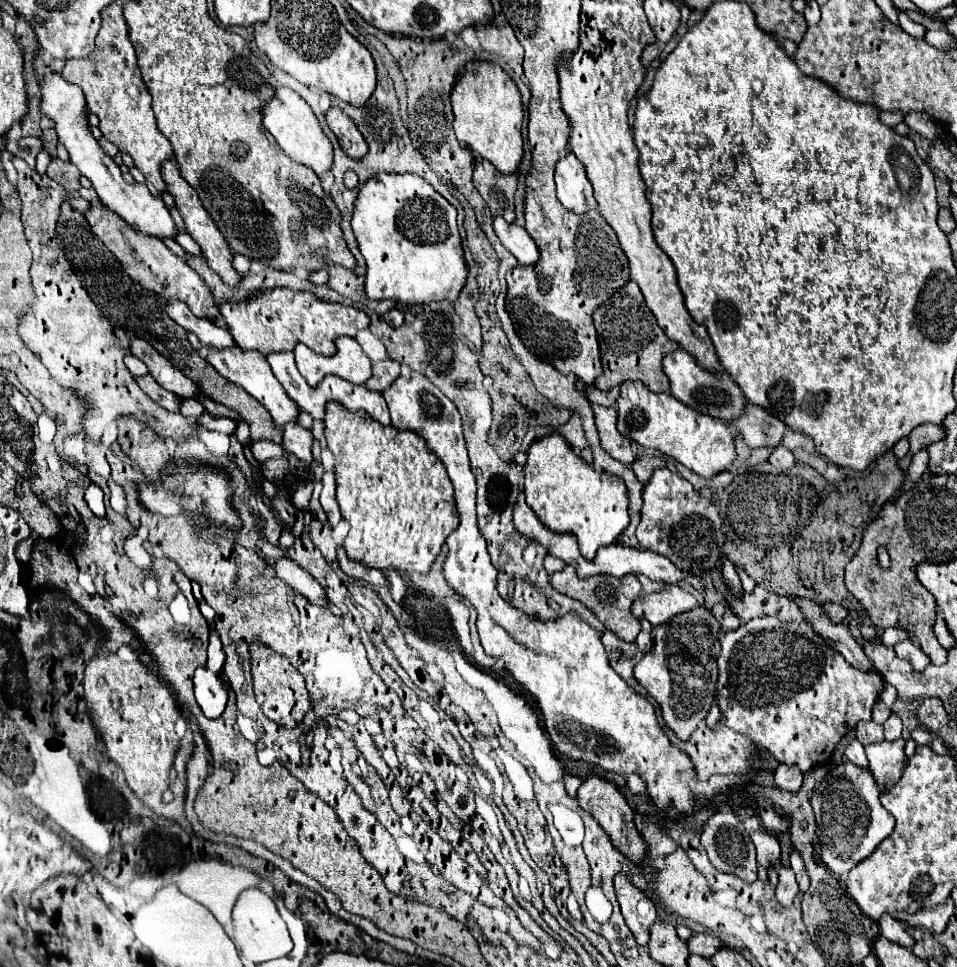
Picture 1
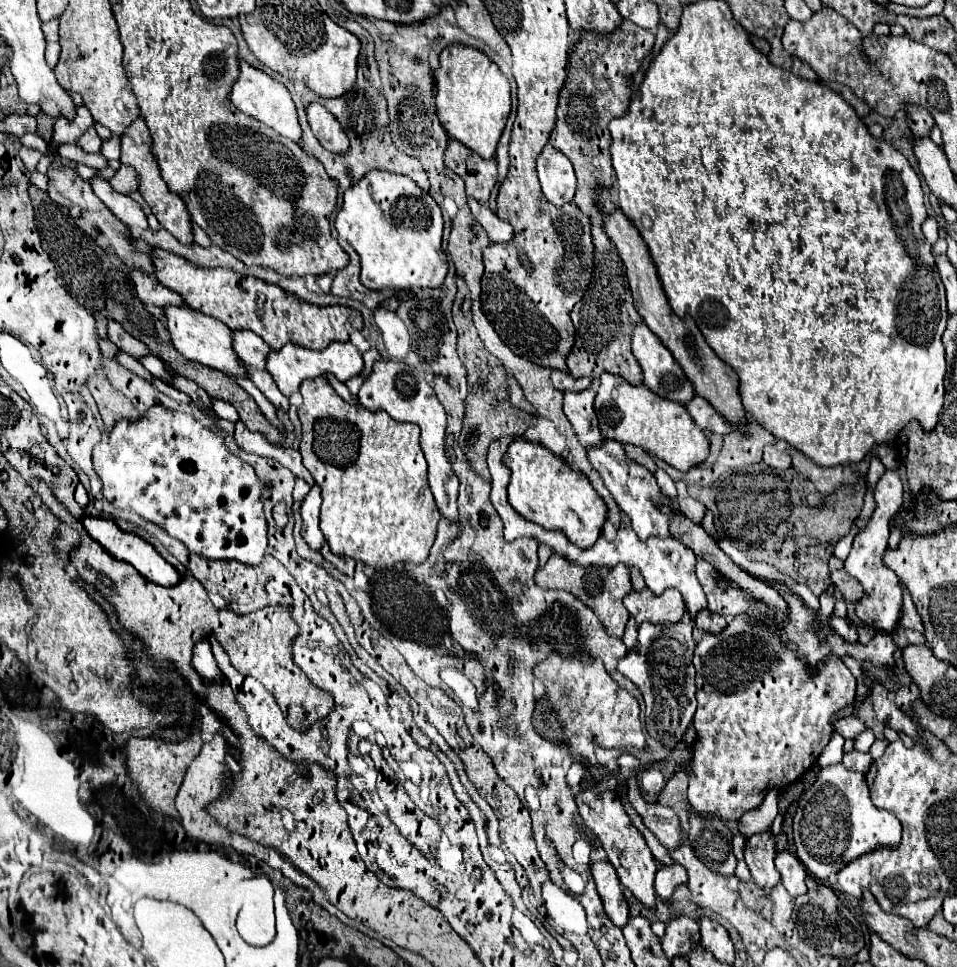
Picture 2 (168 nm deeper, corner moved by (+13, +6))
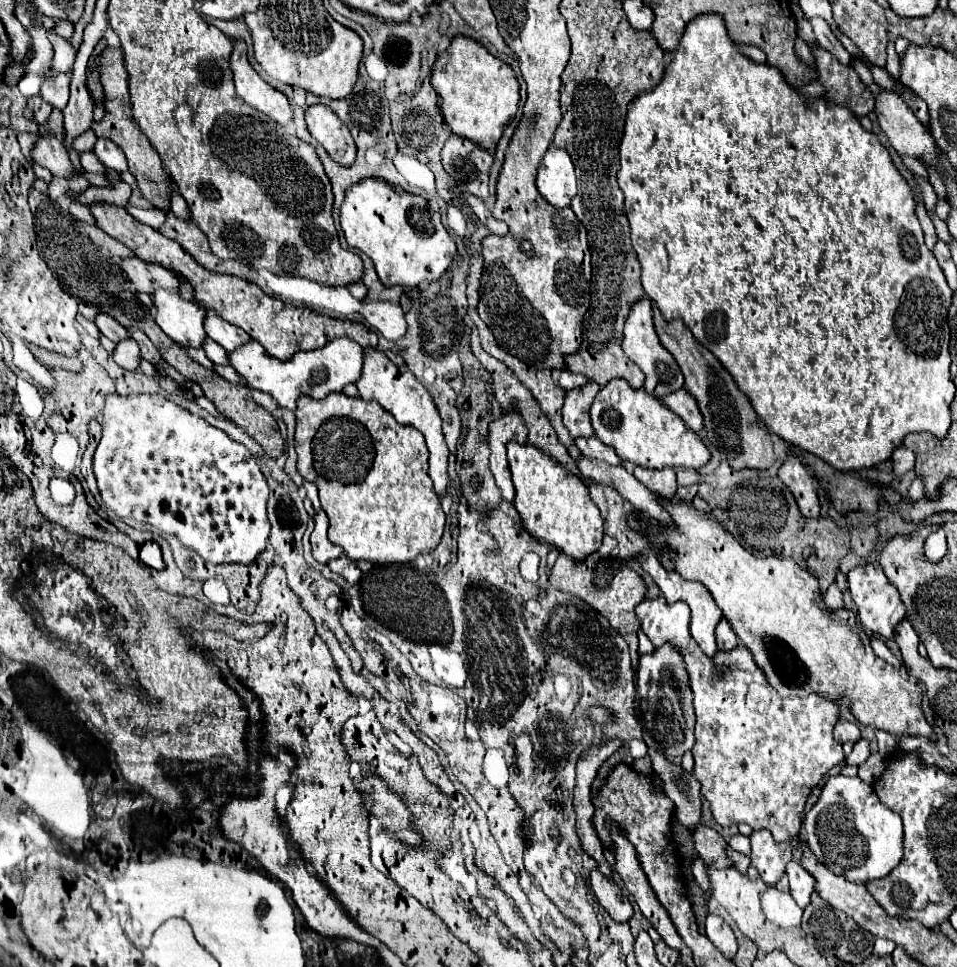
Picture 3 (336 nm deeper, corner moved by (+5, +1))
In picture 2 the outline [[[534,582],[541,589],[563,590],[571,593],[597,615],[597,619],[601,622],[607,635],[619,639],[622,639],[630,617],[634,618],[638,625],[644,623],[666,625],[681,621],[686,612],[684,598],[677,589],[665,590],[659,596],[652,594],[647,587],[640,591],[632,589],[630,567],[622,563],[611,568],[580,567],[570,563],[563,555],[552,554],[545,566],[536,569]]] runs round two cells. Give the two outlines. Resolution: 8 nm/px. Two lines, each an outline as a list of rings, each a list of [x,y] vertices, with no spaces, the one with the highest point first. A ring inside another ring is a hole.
[[[552,554],[545,566],[538,567],[534,574],[534,582],[541,589],[563,590],[571,593],[578,600],[597,615],[607,635],[622,639],[627,621],[630,619],[627,608],[623,605],[623,598],[632,591],[630,567],[617,564],[611,568],[599,566],[580,567],[570,563],[563,555]]]
[[[647,587],[640,591],[632,589],[623,598],[623,605],[638,625],[666,625],[679,622],[686,612],[684,598],[677,589],[665,590],[659,596],[652,594]]]

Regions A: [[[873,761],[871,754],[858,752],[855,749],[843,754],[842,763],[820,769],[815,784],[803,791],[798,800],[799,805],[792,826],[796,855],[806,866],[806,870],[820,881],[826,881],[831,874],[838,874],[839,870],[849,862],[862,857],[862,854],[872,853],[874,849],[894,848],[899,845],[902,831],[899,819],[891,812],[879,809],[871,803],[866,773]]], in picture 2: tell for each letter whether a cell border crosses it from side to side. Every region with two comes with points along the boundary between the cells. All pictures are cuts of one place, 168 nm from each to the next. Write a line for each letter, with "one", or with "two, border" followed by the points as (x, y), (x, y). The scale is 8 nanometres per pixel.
A: two, border (842, 762), (849, 769), (860, 771), (865, 775)

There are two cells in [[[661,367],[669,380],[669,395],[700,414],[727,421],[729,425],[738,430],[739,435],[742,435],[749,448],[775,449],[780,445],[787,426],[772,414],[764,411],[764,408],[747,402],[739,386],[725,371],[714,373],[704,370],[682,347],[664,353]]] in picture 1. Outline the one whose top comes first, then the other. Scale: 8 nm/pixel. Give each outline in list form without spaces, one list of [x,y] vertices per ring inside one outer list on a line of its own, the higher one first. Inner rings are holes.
[[[682,347],[673,349],[672,352],[664,353],[661,360],[661,367],[669,380],[669,395],[676,398],[682,404],[723,421],[733,420],[733,417],[740,416],[747,403],[743,392],[725,371],[718,373],[704,370],[689,356]]]
[[[747,402],[740,416],[728,421],[742,435],[744,442],[751,449],[776,448],[782,441],[787,426],[764,408]]]

